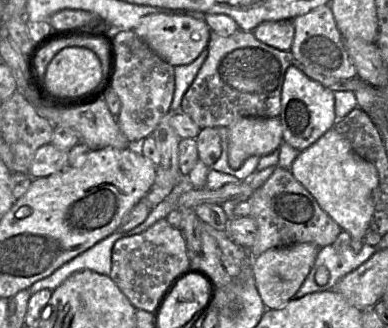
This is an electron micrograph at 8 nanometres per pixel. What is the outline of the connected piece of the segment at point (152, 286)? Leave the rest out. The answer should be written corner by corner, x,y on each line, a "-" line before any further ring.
166,218
158,220
140,234
119,239
113,246
111,260
112,267
109,277
136,310
147,312
154,311
159,298
177,276
192,268
182,231
171,226

